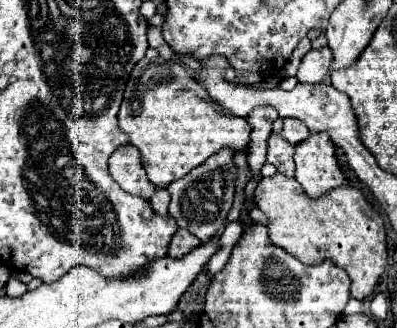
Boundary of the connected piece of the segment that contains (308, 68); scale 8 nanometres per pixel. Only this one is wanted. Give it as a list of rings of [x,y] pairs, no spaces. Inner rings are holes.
[[[320,48],[320,50],[310,50],[298,68],[296,78],[306,84],[320,84],[326,78],[326,72],[332,64],[332,52],[330,48]]]

